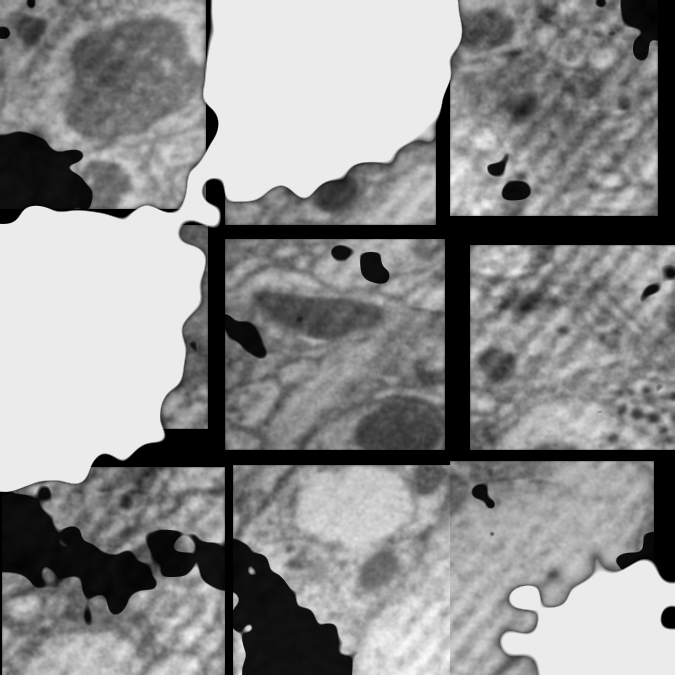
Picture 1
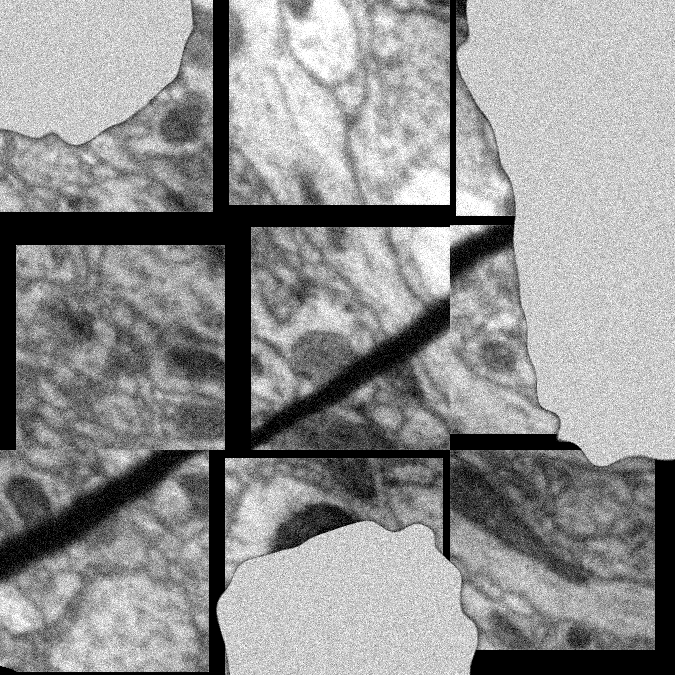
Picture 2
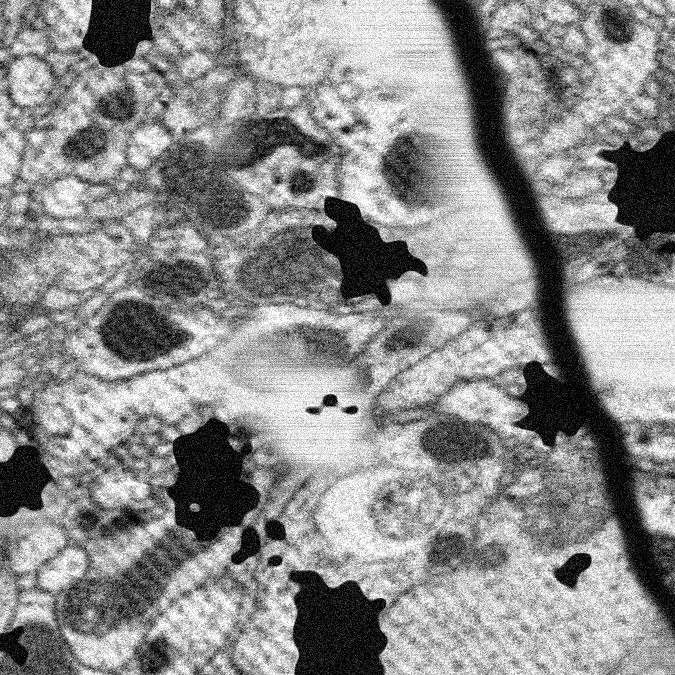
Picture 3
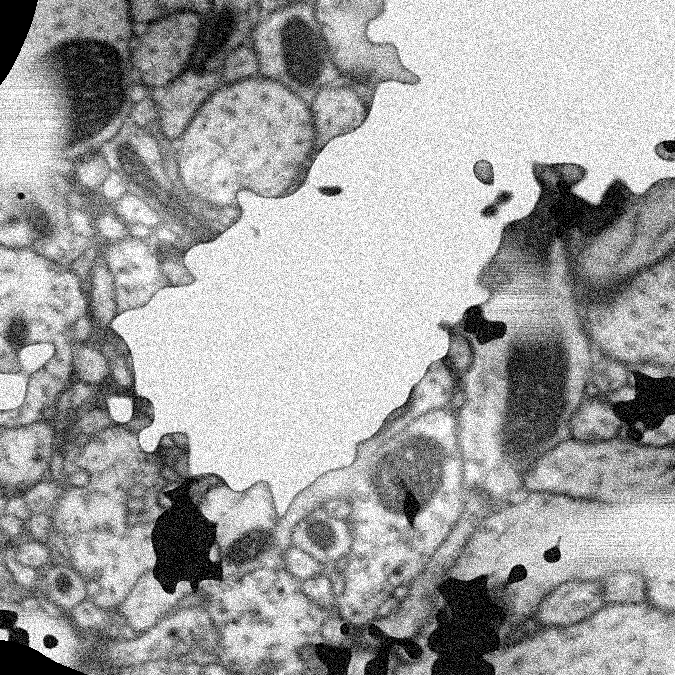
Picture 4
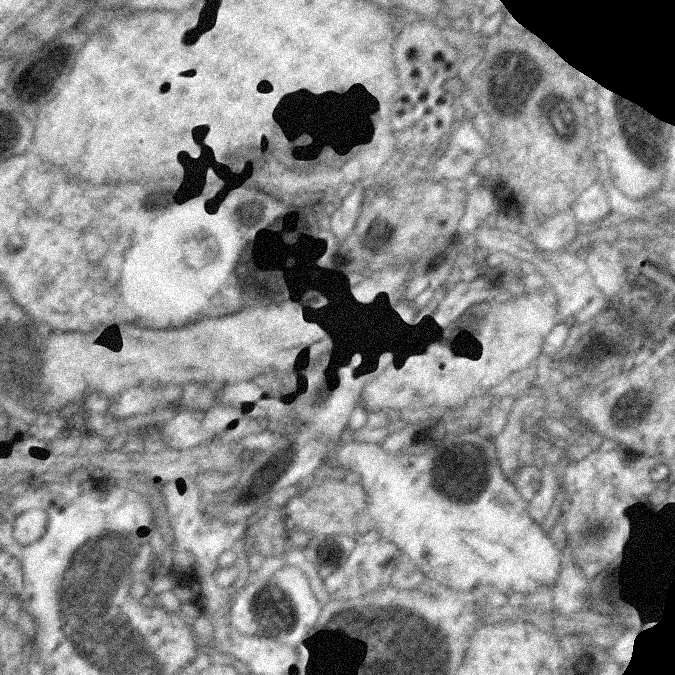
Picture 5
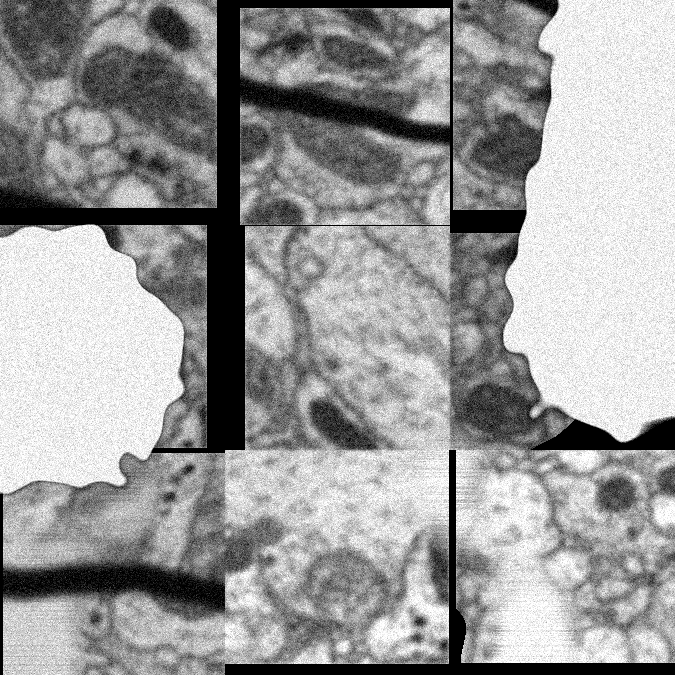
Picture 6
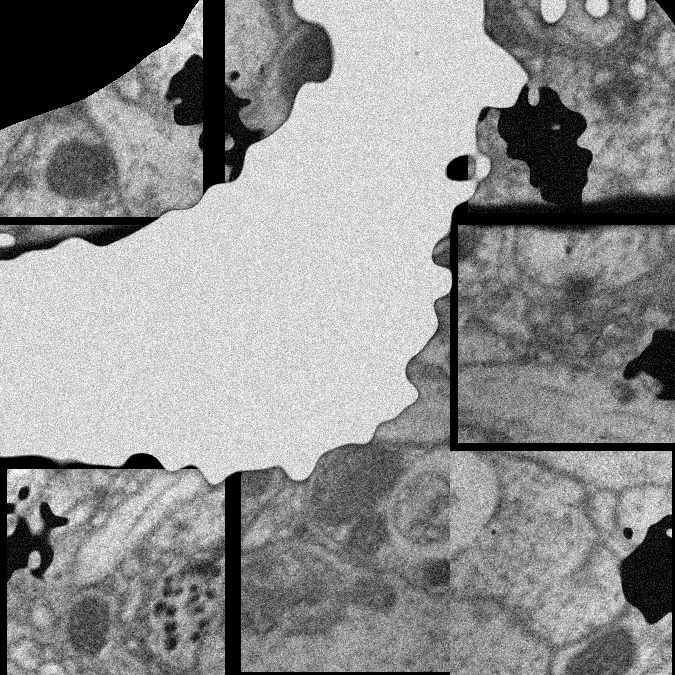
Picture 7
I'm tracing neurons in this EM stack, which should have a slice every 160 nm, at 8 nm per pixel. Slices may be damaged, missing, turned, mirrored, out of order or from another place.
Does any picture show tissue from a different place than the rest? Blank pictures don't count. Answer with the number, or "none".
4

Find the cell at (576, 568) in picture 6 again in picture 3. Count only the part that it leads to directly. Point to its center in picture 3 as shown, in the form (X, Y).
(29, 82)

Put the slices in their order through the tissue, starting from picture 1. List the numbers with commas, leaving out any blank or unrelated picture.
1, 5, 7, 2, 3, 6

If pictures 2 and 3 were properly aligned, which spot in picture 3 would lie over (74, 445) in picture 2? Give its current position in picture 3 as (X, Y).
(59, 222)

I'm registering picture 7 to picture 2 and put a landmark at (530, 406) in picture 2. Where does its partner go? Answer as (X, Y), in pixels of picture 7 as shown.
(186, 506)

